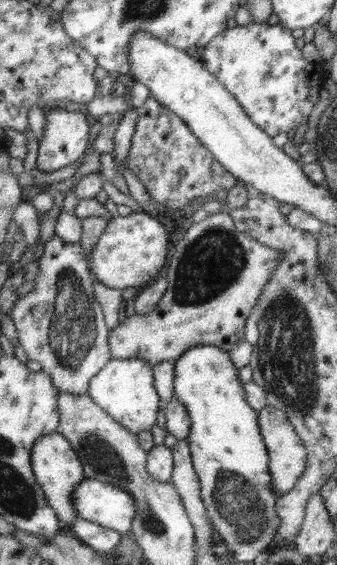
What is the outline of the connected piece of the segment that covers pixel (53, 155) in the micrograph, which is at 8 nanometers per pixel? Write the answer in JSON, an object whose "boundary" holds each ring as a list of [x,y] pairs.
{"boundary":[[[53,107],[45,111],[46,125],[43,136],[38,143],[38,155],[36,161],[36,171],[55,172],[61,170],[72,163],[77,163],[86,153],[89,145],[89,123],[85,114],[79,111],[67,111],[59,107]]]}

